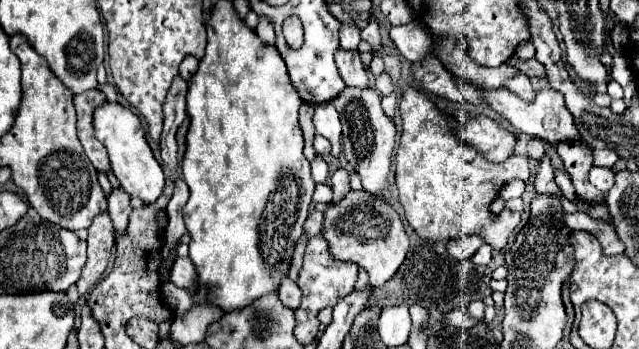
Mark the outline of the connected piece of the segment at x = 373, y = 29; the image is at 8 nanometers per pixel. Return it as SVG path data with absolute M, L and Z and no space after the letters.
M371 19L371 23L365 29L361 29L361 39L367 41L375 53L381 49L381 35L379 35L379 25L375 19Z

